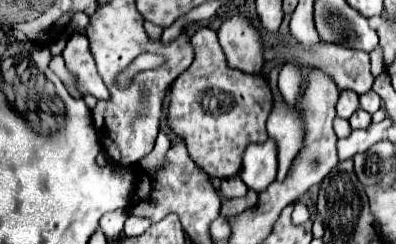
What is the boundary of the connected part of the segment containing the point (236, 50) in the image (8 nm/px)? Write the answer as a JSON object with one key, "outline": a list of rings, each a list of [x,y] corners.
{"outline":[[[233,16],[219,28],[219,44],[227,64],[247,74],[259,74],[263,68],[263,44],[257,30],[245,16]]]}

